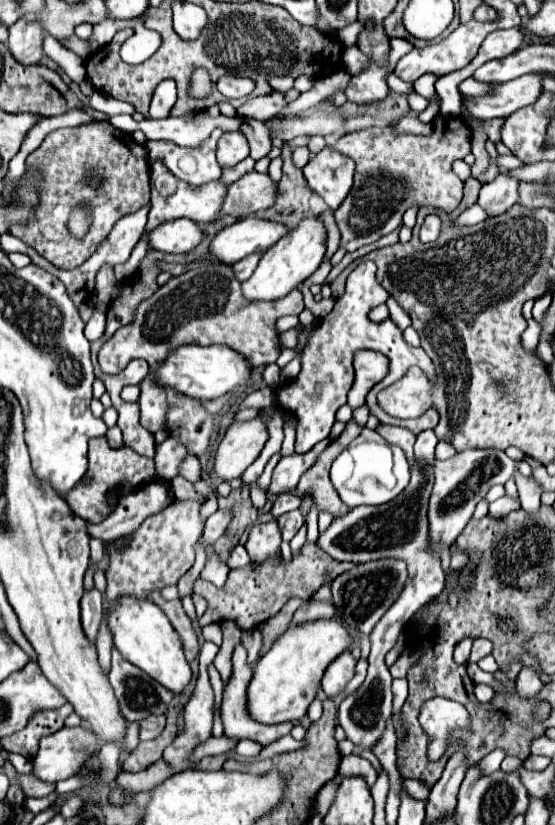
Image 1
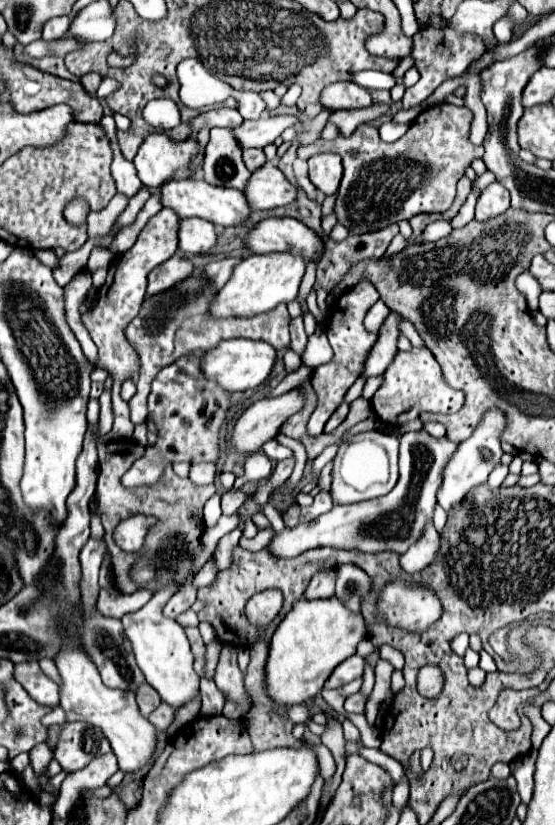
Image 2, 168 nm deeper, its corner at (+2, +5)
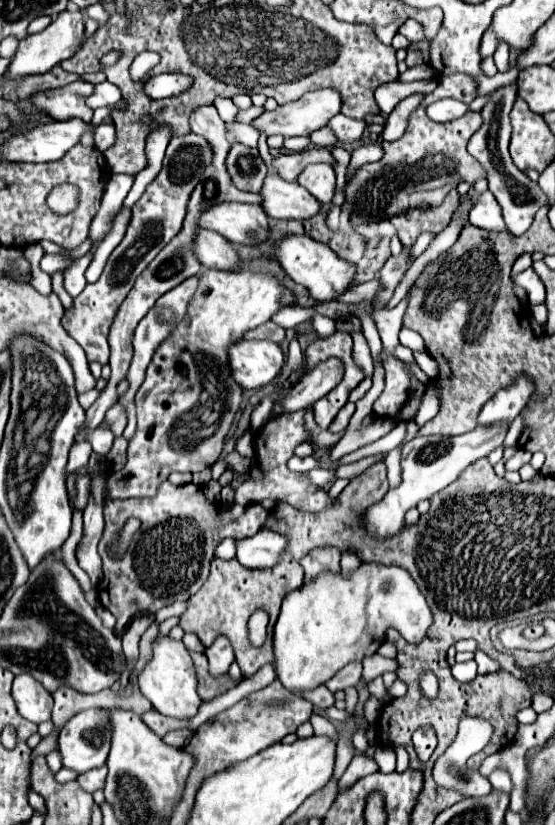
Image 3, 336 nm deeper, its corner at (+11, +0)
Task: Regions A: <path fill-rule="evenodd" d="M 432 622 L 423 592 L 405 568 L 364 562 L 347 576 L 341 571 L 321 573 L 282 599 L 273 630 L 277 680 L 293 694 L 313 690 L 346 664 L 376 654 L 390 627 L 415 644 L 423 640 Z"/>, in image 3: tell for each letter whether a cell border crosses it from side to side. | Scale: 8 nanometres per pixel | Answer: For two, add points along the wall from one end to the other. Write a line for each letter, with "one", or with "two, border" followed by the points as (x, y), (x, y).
A: one

